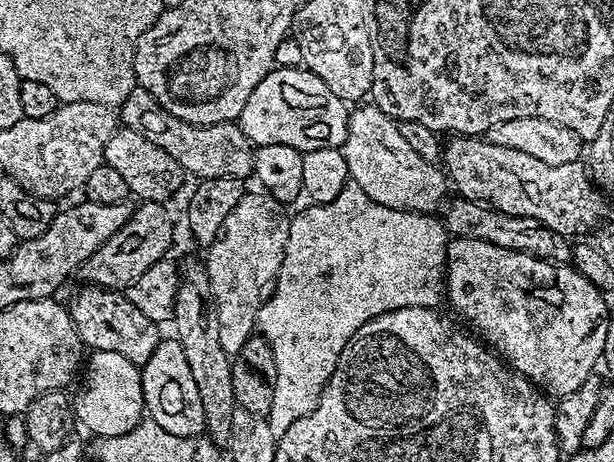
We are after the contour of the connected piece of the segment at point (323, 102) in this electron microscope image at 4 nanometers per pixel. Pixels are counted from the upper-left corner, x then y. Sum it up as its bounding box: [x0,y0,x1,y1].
[238,66,350,151]

